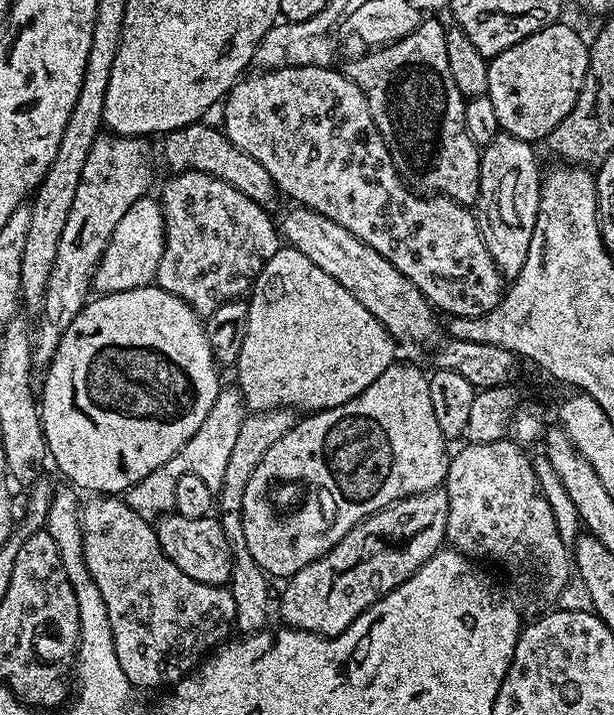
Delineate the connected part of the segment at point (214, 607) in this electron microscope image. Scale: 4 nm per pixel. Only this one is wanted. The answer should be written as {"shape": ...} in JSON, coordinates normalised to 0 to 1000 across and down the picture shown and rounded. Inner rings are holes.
{"shape":[[[156,691],[145,699],[150,701],[145,705],[142,701],[130,713],[134,769],[140,780],[140,797],[147,797],[147,808],[153,808],[153,820],[160,820],[160,825],[166,825],[166,842],[173,842],[173,859],[179,859],[179,881],[186,887],[186,909],[192,915],[192,931],[199,931],[199,943],[205,943],[208,952],[223,964],[267,961],[272,964],[308,944],[313,936],[321,933],[353,902],[373,894],[371,883],[378,884],[383,874],[383,848],[376,825],[371,820],[316,814],[316,808],[309,808],[309,803],[296,803],[296,797],[290,797],[290,792],[283,792],[283,786],[277,786],[277,780],[270,780],[264,764],[257,764],[252,737],[228,723],[208,706],[207,698],[191,697],[182,691]]]}

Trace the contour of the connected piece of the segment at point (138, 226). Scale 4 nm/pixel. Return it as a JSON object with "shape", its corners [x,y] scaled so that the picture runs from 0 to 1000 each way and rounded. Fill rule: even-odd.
{"shape":[[[246,273],[233,274],[225,283],[218,283],[218,288],[212,288],[212,294],[205,294],[205,299],[199,299],[199,310],[192,310],[173,344],[169,359],[156,368],[148,401],[163,411],[243,401],[252,393],[265,348],[267,301],[259,278]]]}

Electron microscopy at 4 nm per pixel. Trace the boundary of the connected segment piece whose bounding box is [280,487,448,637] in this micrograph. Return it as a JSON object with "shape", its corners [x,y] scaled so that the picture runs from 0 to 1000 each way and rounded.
{"shape":[[[713,681],[648,699],[634,710],[624,710],[621,716],[594,724],[590,731],[578,733],[531,776],[480,800],[464,815],[469,818],[456,834],[456,862],[463,866],[458,869],[467,877],[498,881],[520,890],[557,887],[564,876],[577,870],[577,864],[583,864],[604,845],[635,831],[635,825],[655,820],[661,808],[674,804],[708,772],[718,771],[726,755],[723,743],[728,717],[730,694],[721,681]]]}

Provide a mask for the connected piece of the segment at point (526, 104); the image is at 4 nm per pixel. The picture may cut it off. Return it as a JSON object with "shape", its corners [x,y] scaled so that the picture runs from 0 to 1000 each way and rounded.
{"shape":[[[919,32],[891,34],[883,42],[818,70],[818,76],[800,80],[795,85],[798,115],[793,134],[798,143],[805,143],[805,159],[811,159],[816,180],[837,193],[862,199],[884,197],[938,147],[948,115],[958,102],[958,62],[928,35]]]}

